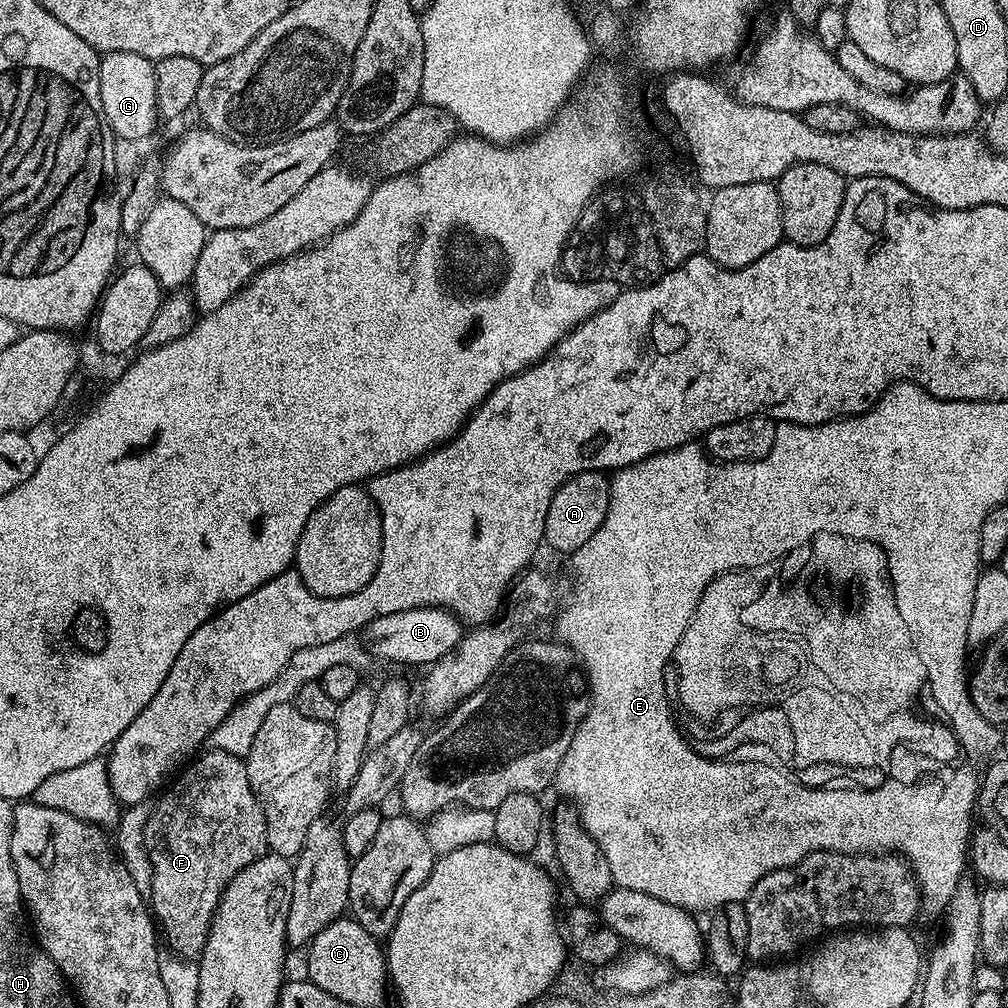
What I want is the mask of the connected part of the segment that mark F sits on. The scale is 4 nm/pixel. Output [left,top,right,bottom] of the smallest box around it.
[146,750,268,958]

